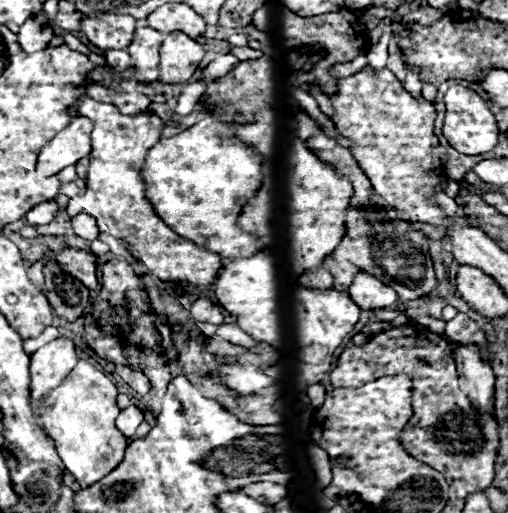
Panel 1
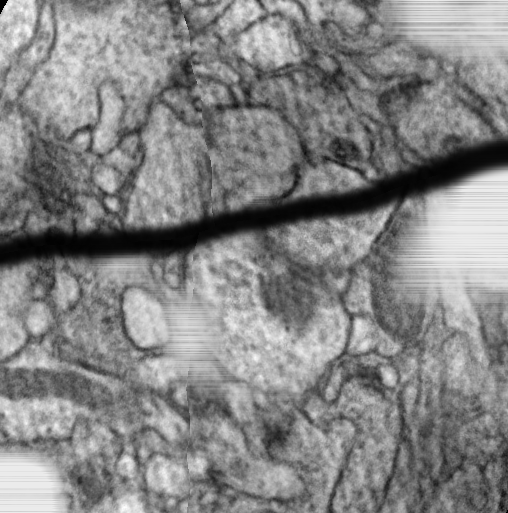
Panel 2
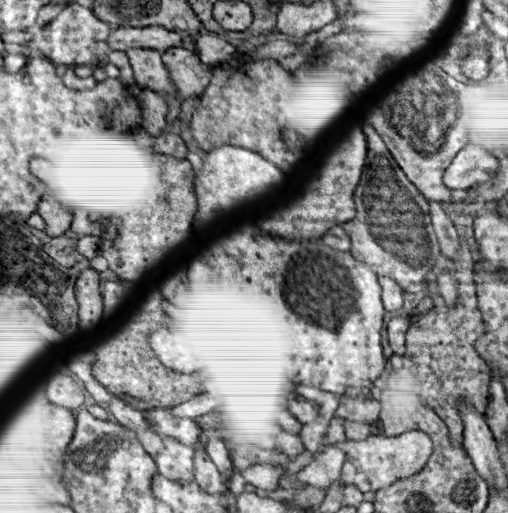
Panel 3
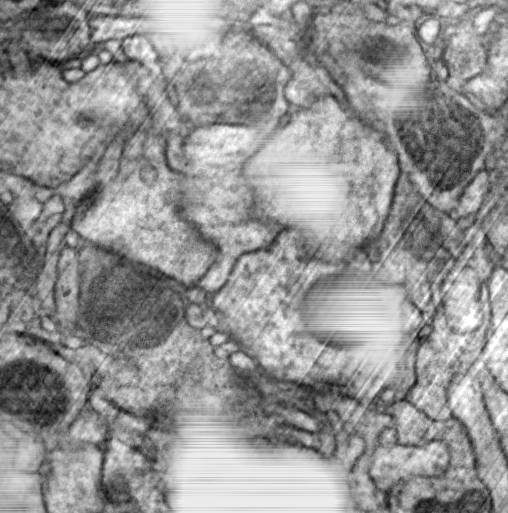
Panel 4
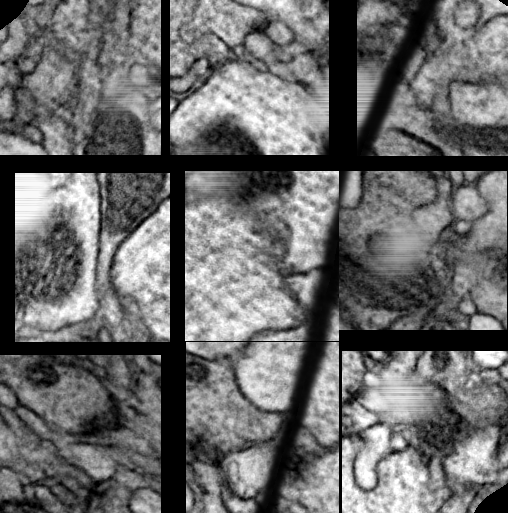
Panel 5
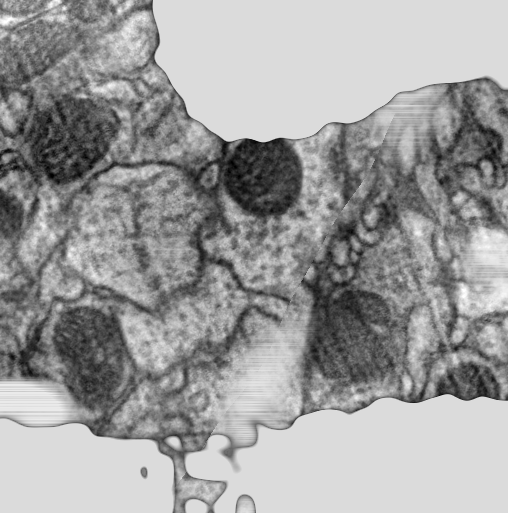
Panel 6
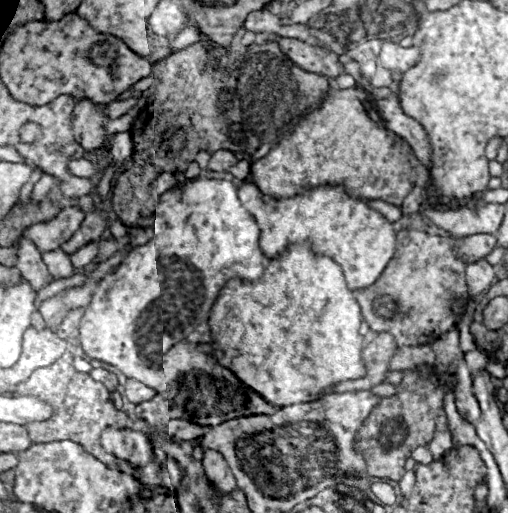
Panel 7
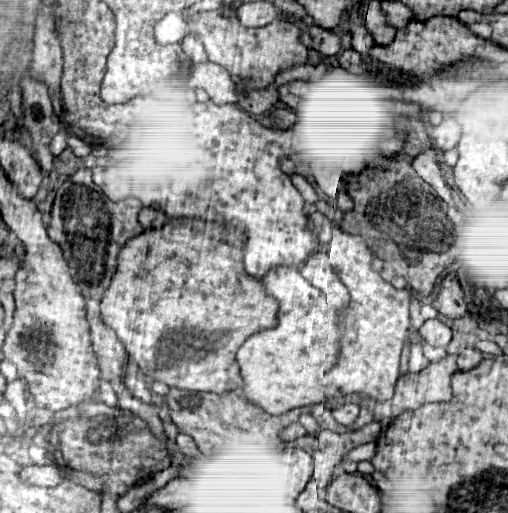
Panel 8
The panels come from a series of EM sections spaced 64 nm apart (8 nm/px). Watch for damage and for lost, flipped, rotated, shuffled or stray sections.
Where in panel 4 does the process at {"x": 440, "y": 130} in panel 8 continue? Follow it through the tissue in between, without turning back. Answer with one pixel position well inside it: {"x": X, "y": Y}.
{"x": 85, "y": 430}

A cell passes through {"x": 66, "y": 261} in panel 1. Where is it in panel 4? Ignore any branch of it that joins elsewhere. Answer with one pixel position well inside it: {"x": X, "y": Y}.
{"x": 68, "y": 292}

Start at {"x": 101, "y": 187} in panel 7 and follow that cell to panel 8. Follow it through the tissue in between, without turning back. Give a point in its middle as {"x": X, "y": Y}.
{"x": 278, "y": 118}

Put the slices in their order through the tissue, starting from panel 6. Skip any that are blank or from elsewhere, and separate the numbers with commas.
6, 4, 7, 3, 5, 2, 8, 1

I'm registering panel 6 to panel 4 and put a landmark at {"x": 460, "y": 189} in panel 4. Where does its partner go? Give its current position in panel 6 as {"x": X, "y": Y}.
{"x": 110, "y": 102}

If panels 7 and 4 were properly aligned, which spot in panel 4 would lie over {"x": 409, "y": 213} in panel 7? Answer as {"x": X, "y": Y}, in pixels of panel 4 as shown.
{"x": 166, "y": 124}

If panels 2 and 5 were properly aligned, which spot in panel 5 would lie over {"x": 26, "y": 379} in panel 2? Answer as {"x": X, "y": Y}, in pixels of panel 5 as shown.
{"x": 498, "y": 145}

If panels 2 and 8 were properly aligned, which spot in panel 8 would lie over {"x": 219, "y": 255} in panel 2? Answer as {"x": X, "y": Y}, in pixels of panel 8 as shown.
{"x": 267, "y": 213}

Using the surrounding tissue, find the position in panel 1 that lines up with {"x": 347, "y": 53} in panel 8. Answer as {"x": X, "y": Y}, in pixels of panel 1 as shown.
{"x": 273, "y": 499}

